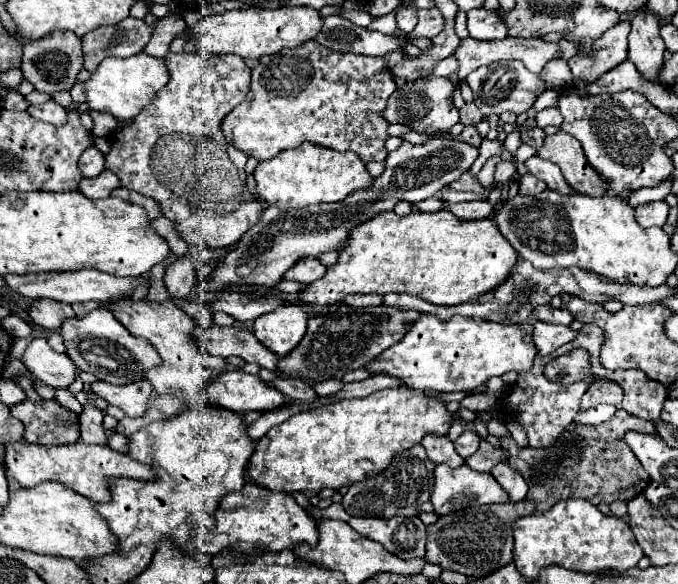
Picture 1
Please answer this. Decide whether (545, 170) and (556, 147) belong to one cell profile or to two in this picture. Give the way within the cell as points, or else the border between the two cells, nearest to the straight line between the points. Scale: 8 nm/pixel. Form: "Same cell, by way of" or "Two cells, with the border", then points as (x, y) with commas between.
Two cells, with the border (537, 154), (559, 167), (565, 181), (574, 192)

